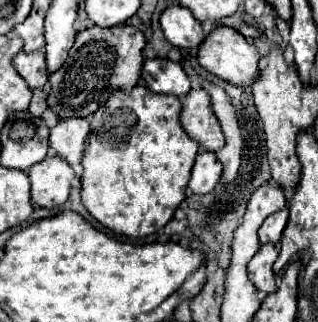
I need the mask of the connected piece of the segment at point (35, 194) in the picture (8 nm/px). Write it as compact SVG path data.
M47 156L43 162L37 162L35 166L31 166L29 170L29 180L31 180L31 200L37 206L43 208L55 208L65 204L67 196L69 196L69 188L71 188L71 180L75 178L73 168L59 156Z

